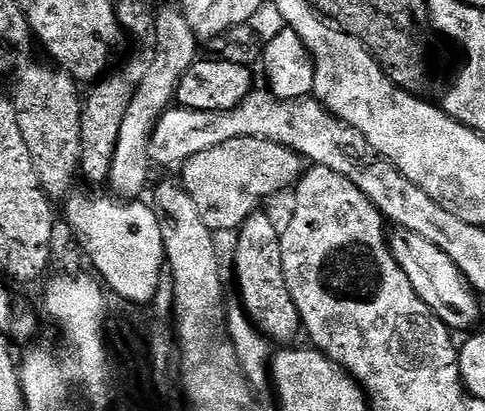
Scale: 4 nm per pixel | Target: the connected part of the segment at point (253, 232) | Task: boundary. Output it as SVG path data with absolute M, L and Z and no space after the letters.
M255 213L246 218L236 238L238 244L234 247L234 275L238 278L238 291L242 294L241 306L245 314L257 321L266 333L271 333L281 325L282 319L278 315L287 315L292 321L297 320L298 310L284 281L281 234L268 221L266 214Z

